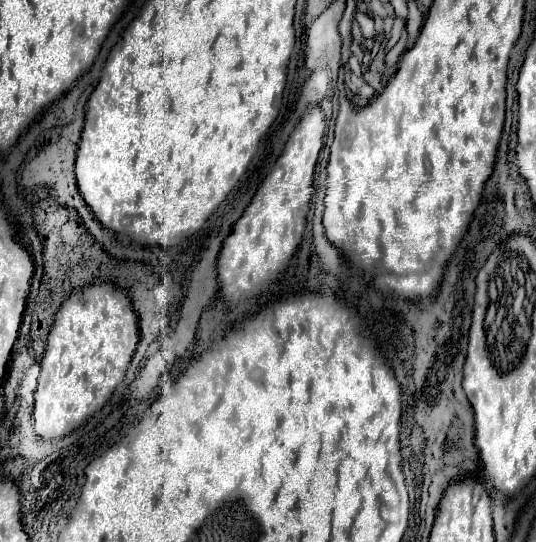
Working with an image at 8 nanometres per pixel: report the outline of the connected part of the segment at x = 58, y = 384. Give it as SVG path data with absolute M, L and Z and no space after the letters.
M99 281L69 295L55 315L41 359L33 409L37 435L43 439L59 439L99 411L123 381L137 343L137 313L125 289Z

